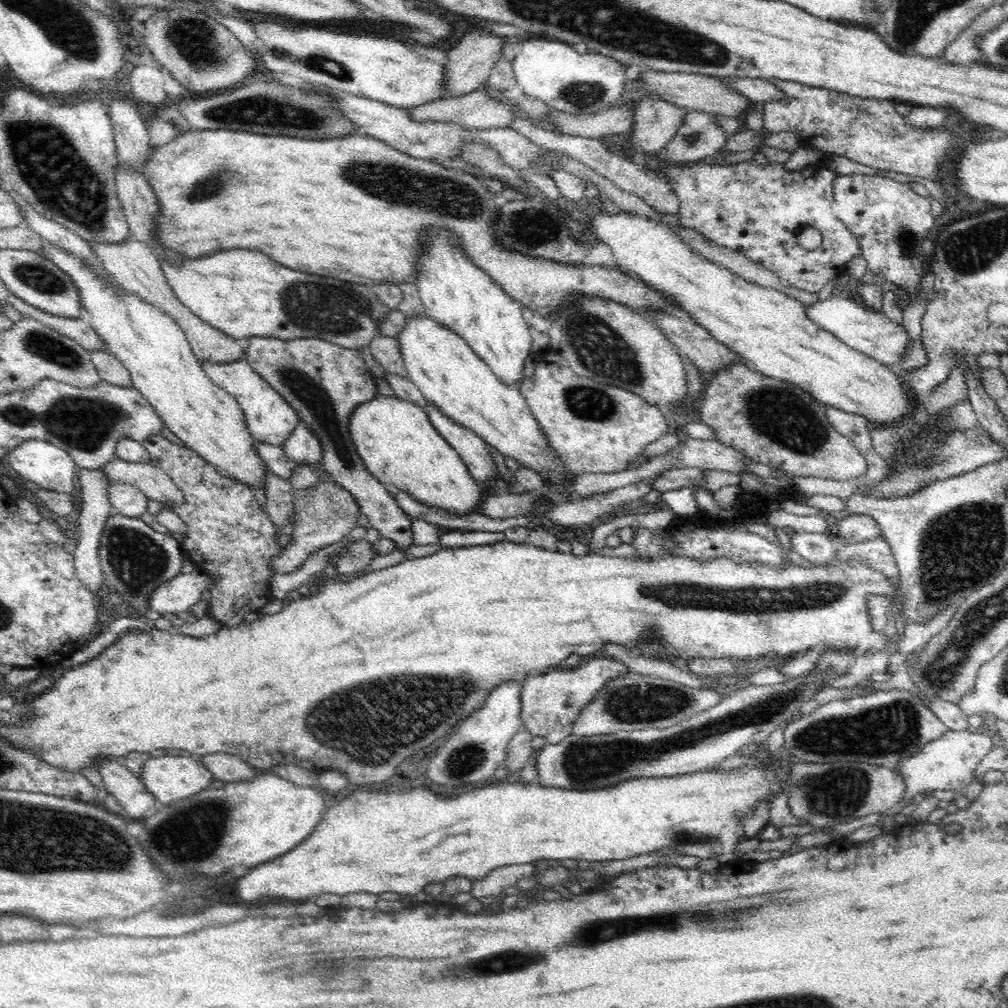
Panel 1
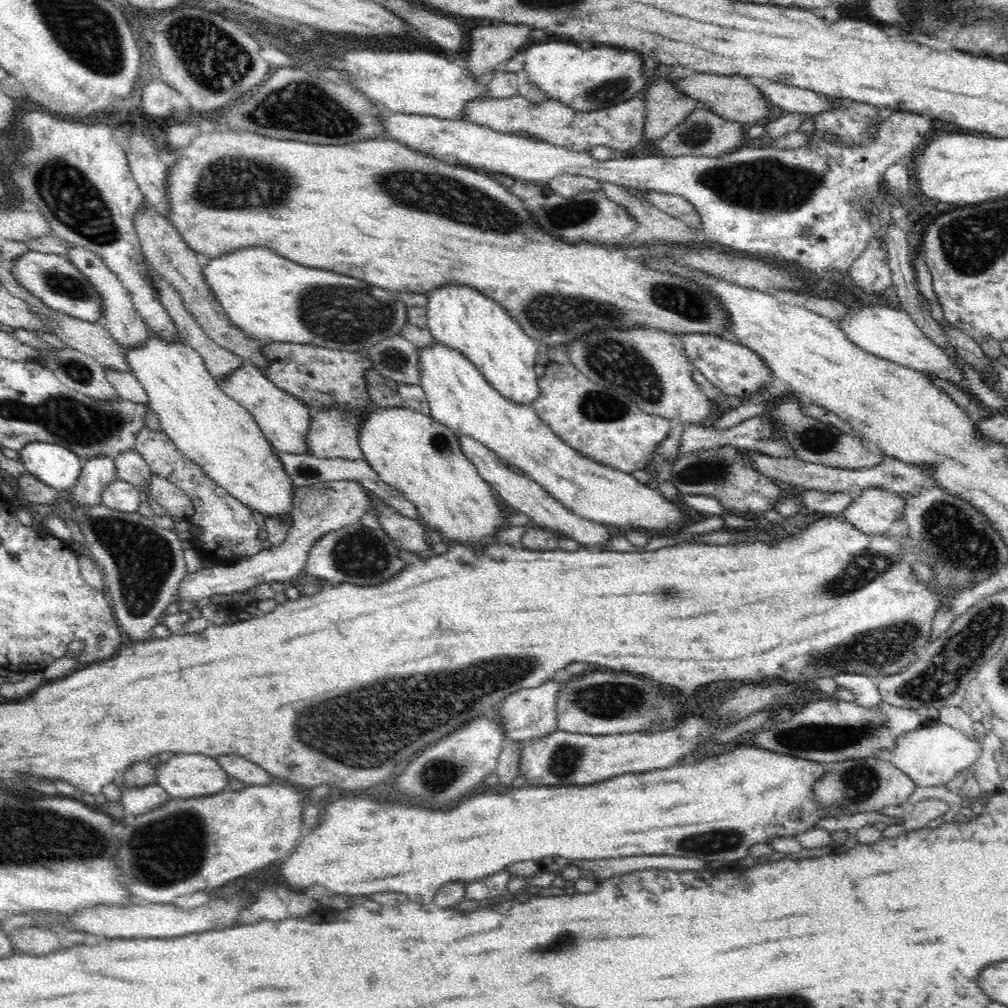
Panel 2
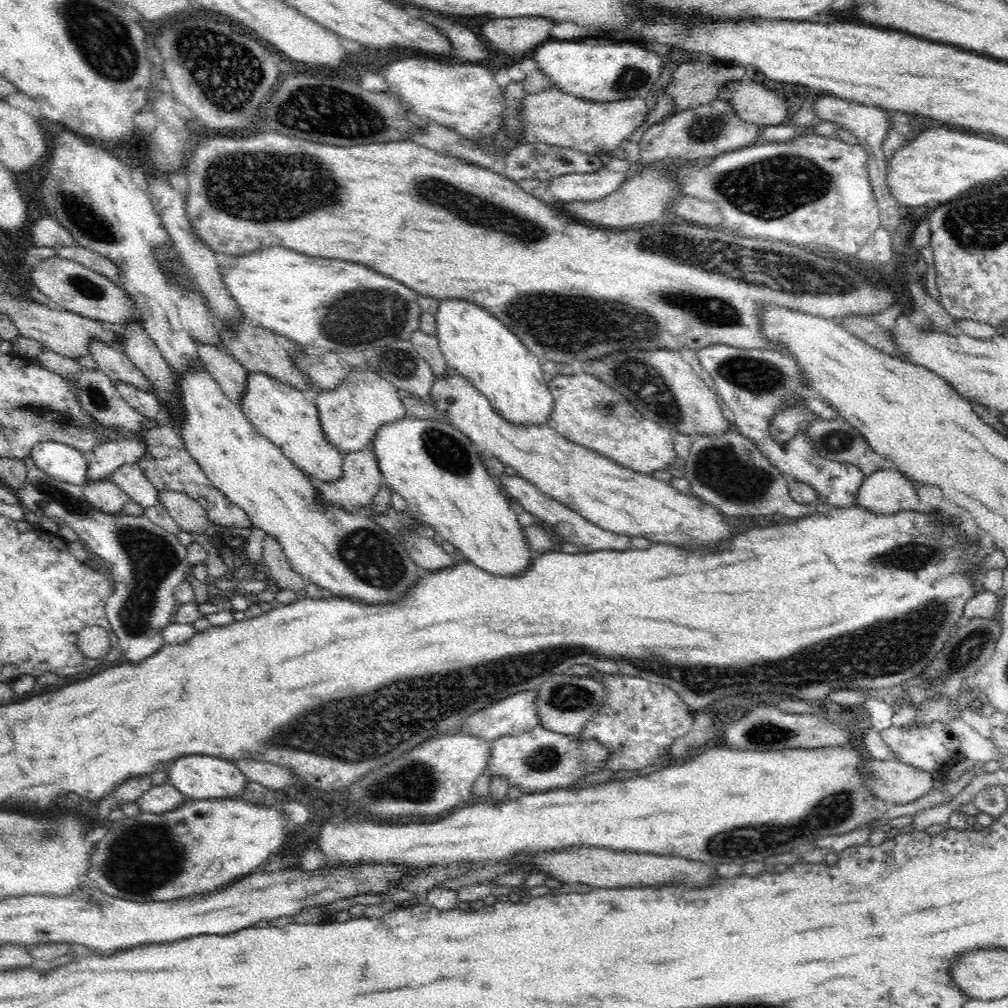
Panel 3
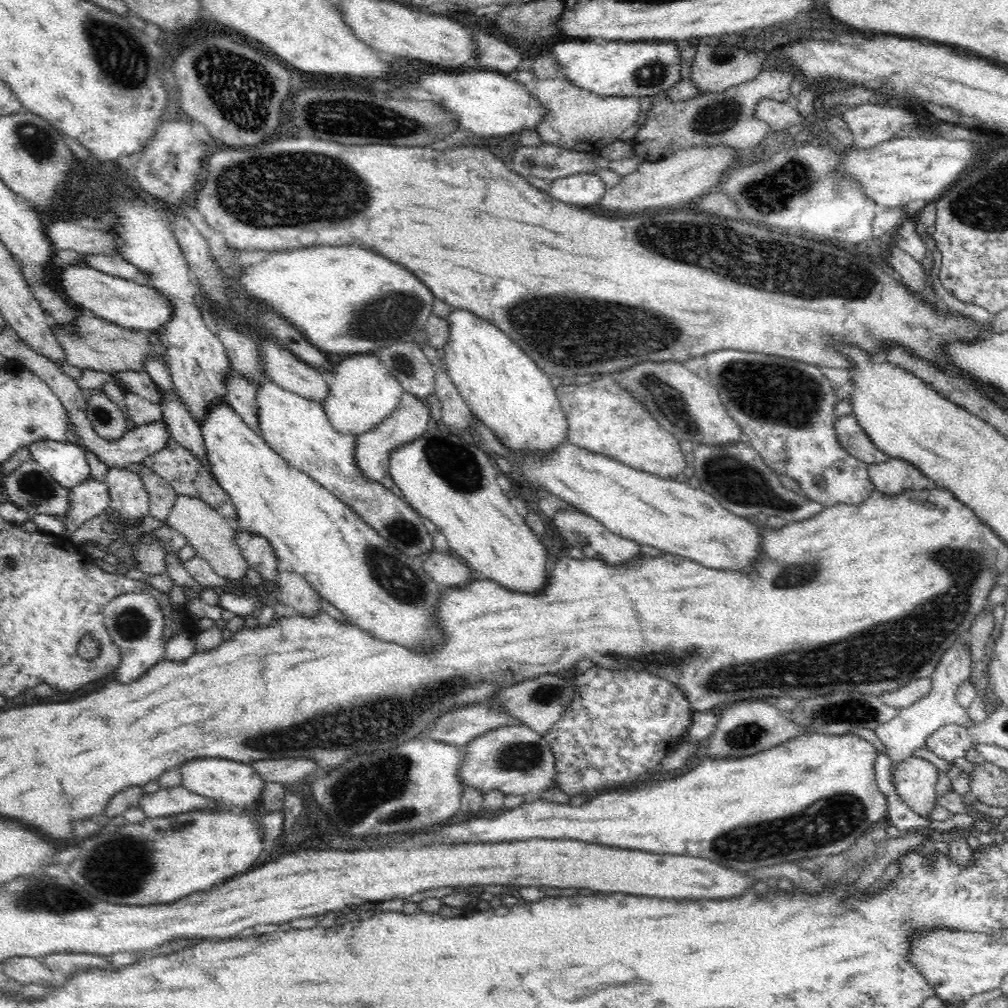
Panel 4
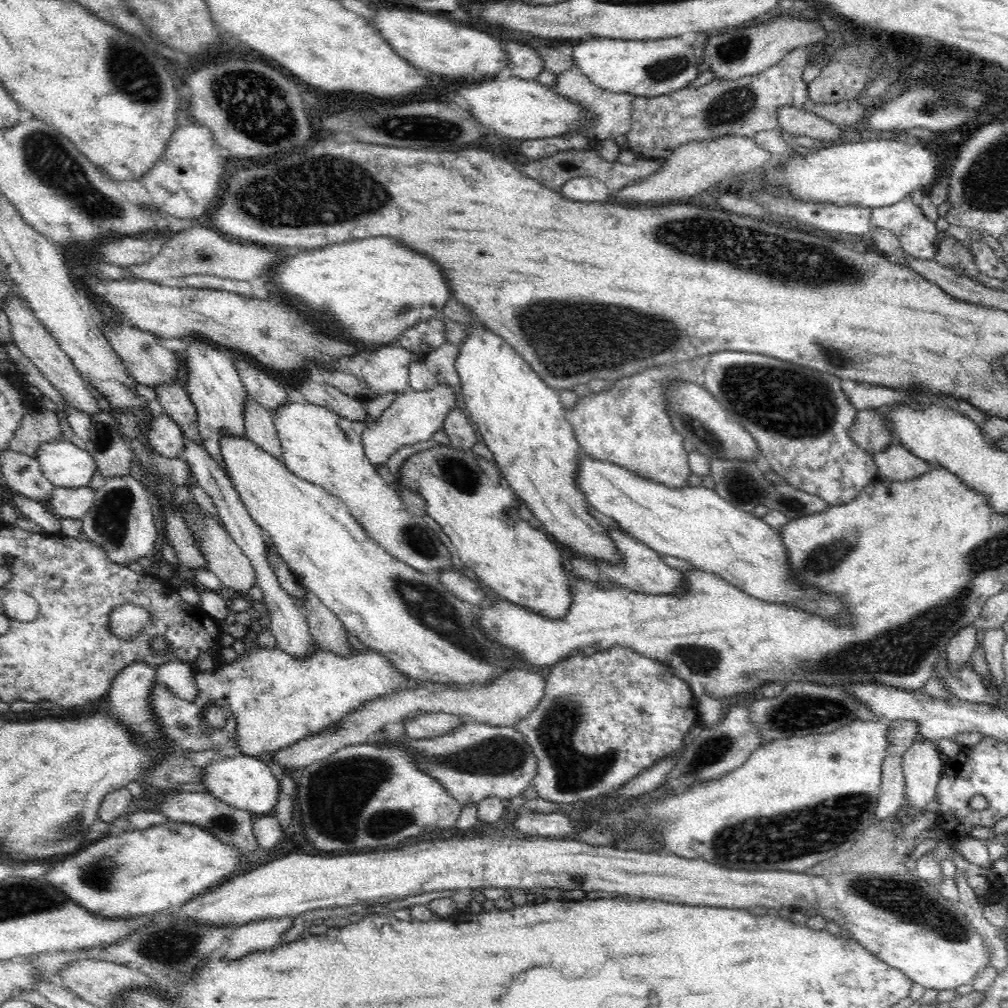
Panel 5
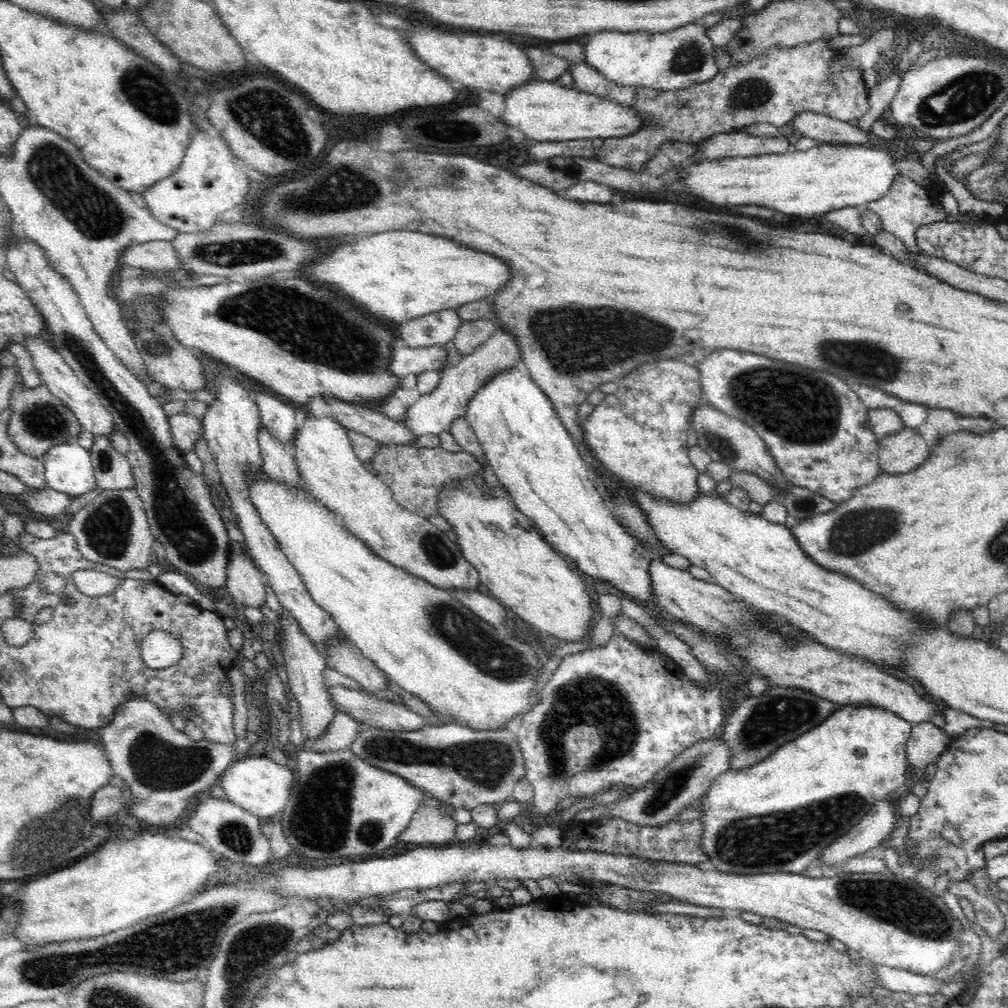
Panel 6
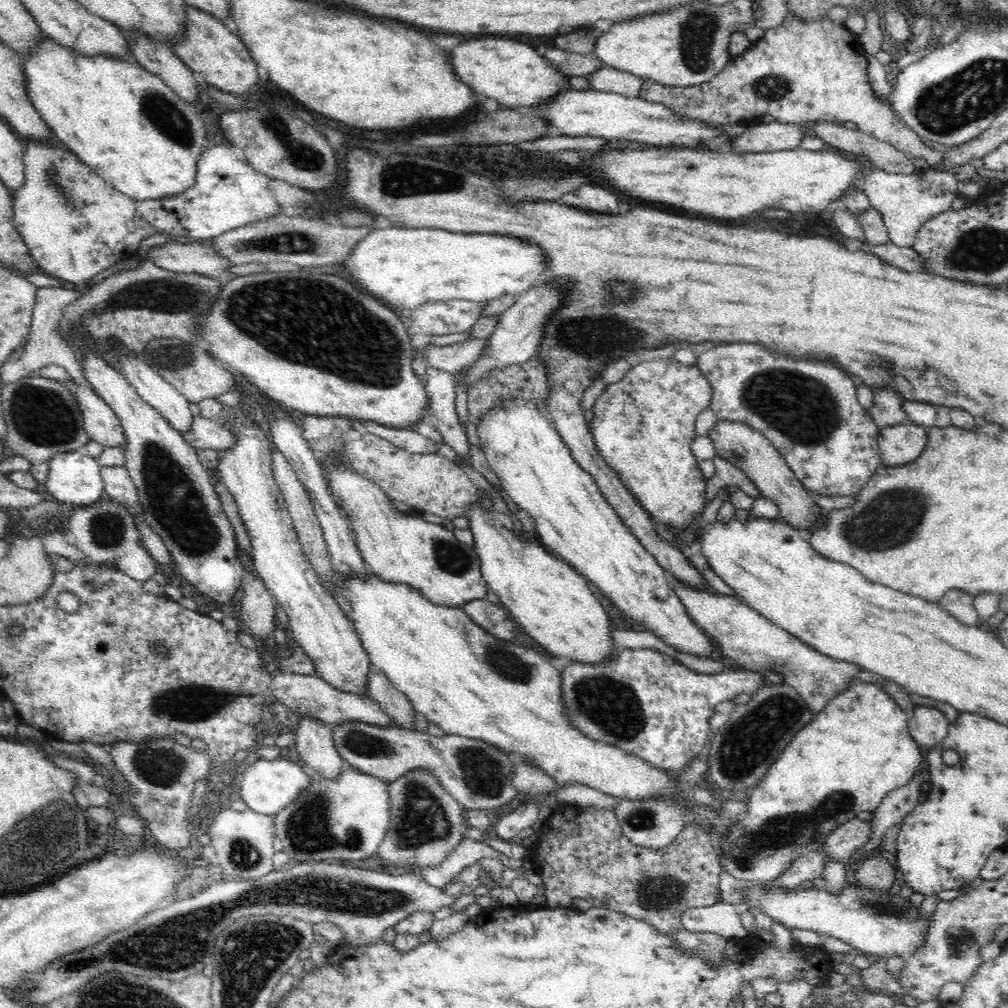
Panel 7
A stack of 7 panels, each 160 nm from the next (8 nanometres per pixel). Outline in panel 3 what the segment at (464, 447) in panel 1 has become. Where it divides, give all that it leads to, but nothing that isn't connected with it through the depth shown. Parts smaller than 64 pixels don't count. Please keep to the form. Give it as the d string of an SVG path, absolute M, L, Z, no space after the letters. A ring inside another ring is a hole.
M488 464L485 465L491 477L496 478L502 486L505 486L506 492L509 494L508 496L516 498L523 506L525 512L530 512L530 514L535 516L536 520L546 522L552 528L556 528L563 539L573 541L581 552L591 553L599 550L625 551L628 548L632 548L628 535L613 533L611 530L600 528L598 525L588 522L588 519L580 516L580 514L574 512L574 510L565 504L544 494L540 489L536 488L536 485L533 485L530 481L522 478L518 474L507 470L498 475Z

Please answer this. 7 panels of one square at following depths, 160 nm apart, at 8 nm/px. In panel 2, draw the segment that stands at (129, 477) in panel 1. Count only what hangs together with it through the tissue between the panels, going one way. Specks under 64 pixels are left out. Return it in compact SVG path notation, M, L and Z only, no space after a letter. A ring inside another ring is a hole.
M152 473L145 494L174 518L187 520L194 514L192 499L180 487L158 474Z

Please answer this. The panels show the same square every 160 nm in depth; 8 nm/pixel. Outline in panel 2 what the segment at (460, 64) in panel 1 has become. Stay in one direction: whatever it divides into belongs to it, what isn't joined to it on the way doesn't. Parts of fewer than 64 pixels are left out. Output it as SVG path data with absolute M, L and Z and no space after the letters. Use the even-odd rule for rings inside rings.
M502 23L500 26L474 28L470 32L470 46L465 58L465 69L476 78L482 78L508 59L520 54L520 48L532 42L530 32L534 29L526 24Z

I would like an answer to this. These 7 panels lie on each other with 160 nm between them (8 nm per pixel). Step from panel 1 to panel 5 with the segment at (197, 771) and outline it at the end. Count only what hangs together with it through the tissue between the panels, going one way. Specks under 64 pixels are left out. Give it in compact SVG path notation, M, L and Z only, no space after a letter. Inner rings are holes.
M242 754L235 757L218 757L203 770L201 783L209 793L230 806L251 813L268 814L278 802L280 785L266 762Z

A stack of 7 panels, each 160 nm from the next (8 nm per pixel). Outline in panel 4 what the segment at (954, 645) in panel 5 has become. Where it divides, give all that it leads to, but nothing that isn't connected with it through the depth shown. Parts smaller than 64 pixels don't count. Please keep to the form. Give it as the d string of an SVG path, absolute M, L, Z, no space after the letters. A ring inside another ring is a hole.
M965 636L958 640L955 646L950 647L941 658L941 662L932 674L932 688L924 698L914 702L908 708L899 709L898 716L875 728L878 739L886 746L886 755L890 757L892 767L912 756L913 751L925 746L927 739L940 726L946 726L946 724L970 726L970 717L968 717L966 709L956 701L956 690L964 681L970 679L971 673L972 655L969 650L969 642L966 642L966 639Z

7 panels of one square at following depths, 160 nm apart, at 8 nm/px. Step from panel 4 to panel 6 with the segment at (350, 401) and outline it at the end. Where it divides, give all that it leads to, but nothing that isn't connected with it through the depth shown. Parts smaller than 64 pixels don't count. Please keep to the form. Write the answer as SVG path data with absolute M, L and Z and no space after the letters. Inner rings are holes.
M395 345L391 350L389 369L397 378L404 378L408 374L420 374L427 370L440 372L444 370L447 352L443 346L426 346L424 348L401 347Z

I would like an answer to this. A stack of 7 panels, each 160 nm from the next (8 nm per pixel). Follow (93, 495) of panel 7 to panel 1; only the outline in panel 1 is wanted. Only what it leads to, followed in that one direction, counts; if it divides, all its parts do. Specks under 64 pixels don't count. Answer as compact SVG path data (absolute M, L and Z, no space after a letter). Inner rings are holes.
M26 441L11 449L6 454L6 460L22 478L36 482L46 490L66 494L74 492L76 486L74 476L77 475L79 468L68 451L59 446L46 441Z

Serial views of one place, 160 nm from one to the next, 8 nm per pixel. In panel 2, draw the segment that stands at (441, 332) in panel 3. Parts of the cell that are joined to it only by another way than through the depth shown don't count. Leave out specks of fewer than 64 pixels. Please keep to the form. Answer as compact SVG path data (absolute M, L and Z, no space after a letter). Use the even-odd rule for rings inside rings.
M460 283L440 285L426 295L427 329L436 341L460 351L506 399L522 405L536 402L540 396L535 372L537 344L502 305Z

